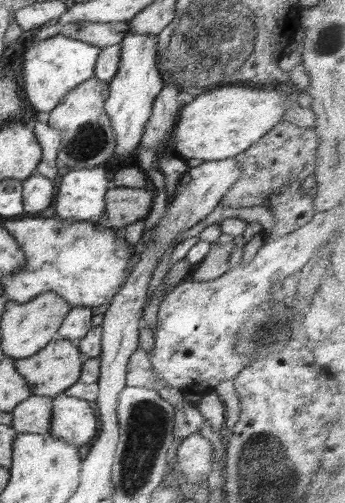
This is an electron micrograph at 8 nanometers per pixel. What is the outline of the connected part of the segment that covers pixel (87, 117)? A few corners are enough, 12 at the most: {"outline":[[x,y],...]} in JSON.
{"outline":[[121,44],[101,49],[94,78],[49,114],[58,168],[100,167],[114,154],[104,105]]}

